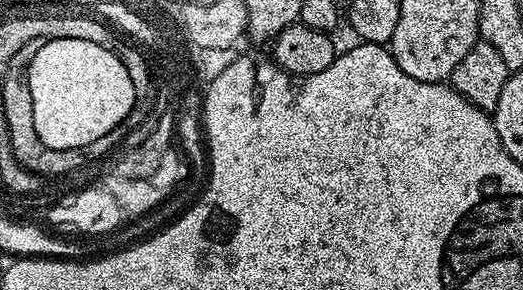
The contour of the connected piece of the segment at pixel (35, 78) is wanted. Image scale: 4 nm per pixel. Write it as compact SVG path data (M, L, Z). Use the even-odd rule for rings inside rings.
M54 37L36 46L29 62L29 91L34 103L39 139L47 148L85 146L107 135L134 110L129 101L134 93L129 89L129 76L120 63L101 47L71 43L69 38Z

